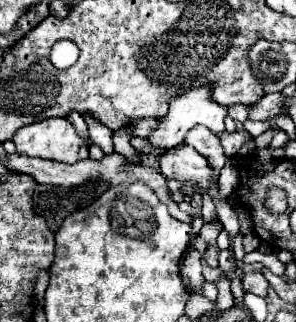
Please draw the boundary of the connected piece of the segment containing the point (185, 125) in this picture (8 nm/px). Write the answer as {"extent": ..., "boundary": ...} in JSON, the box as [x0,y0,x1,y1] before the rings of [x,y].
{"extent":[151,88,227,148],"boundary":[[[193,88],[191,92],[171,100],[167,116],[159,120],[159,130],[151,134],[151,144],[159,148],[173,148],[183,142],[185,132],[195,124],[203,124],[213,134],[221,134],[225,132],[225,116],[227,108],[215,104],[207,88]]]}

